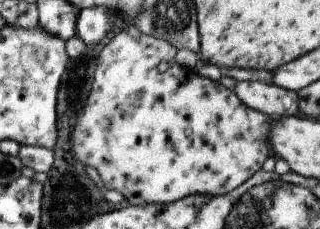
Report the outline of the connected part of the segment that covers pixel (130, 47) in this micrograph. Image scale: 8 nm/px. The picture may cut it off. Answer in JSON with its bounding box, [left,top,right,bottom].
[71,26,271,206]

